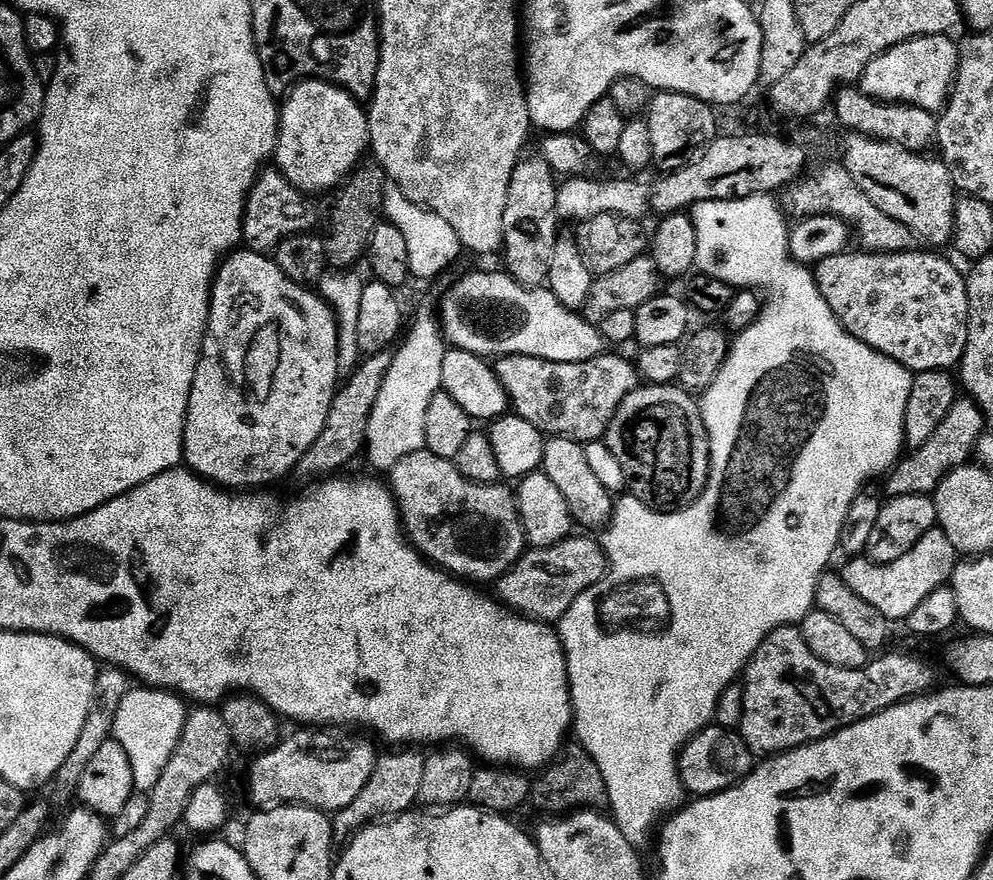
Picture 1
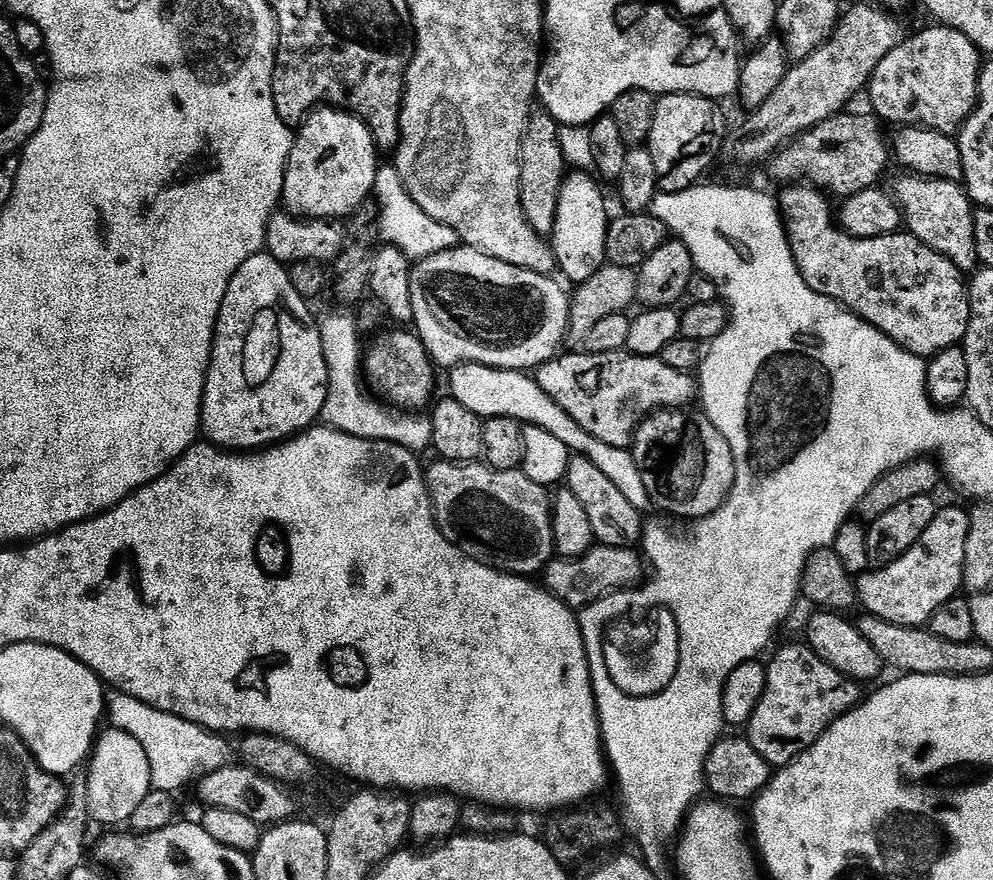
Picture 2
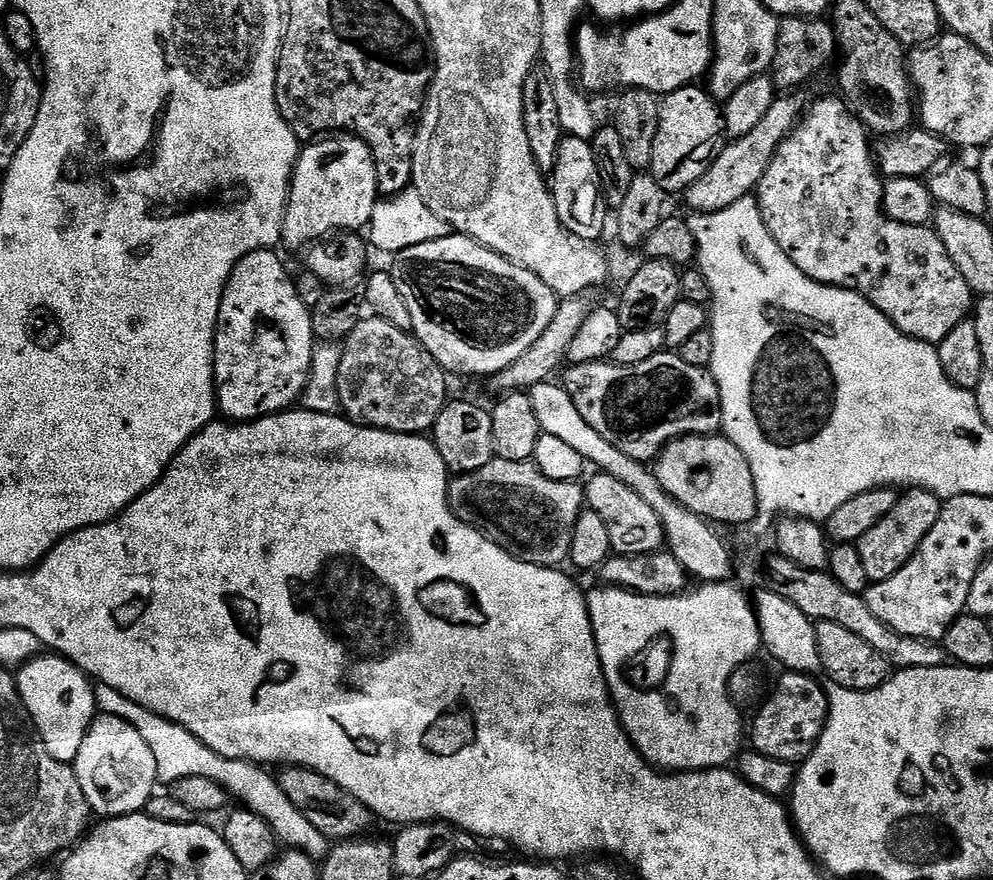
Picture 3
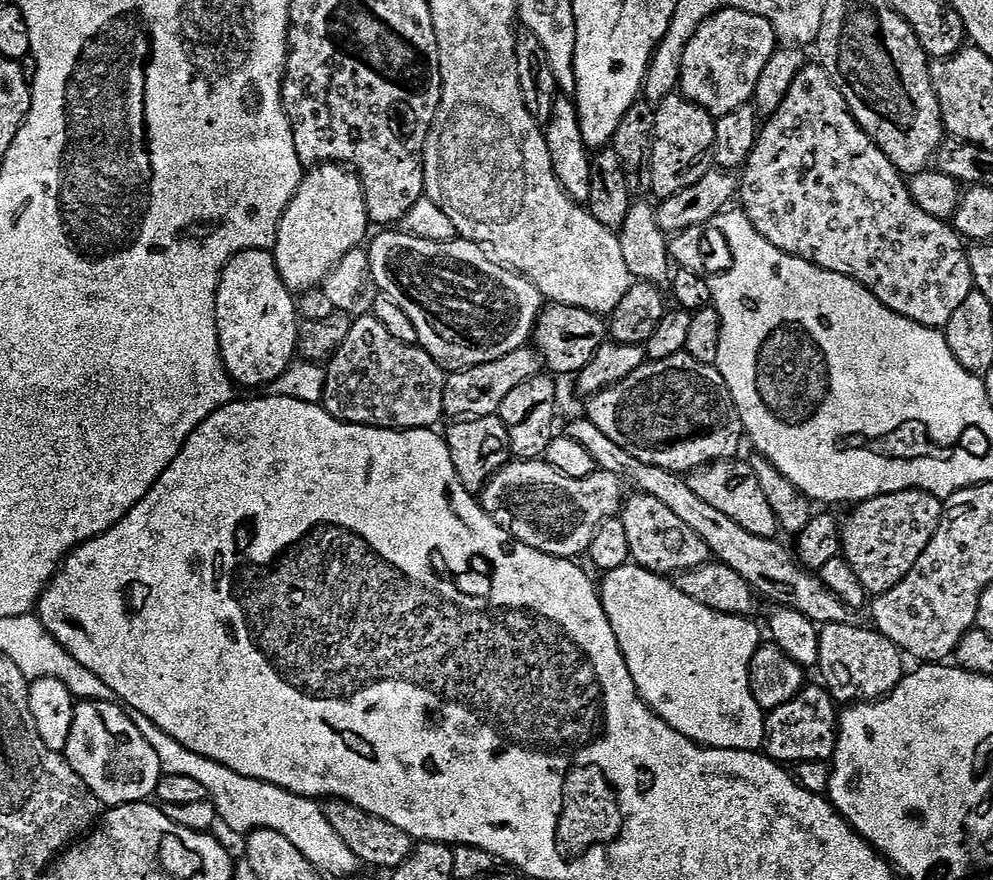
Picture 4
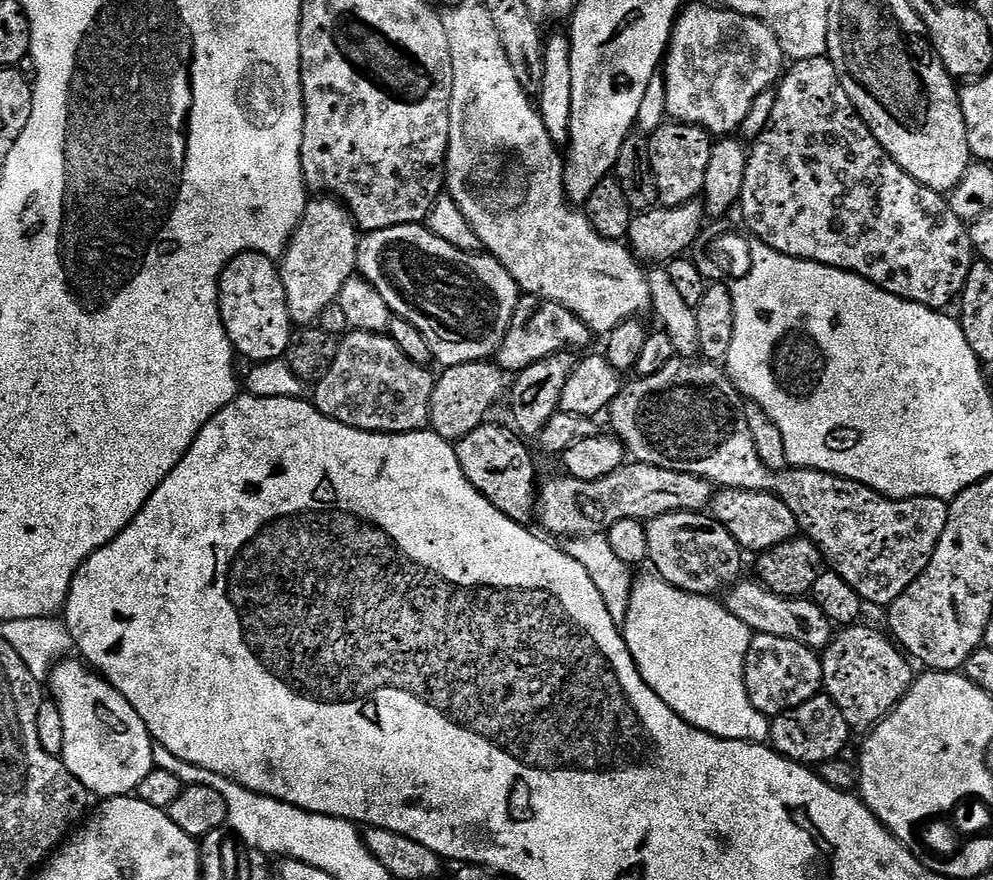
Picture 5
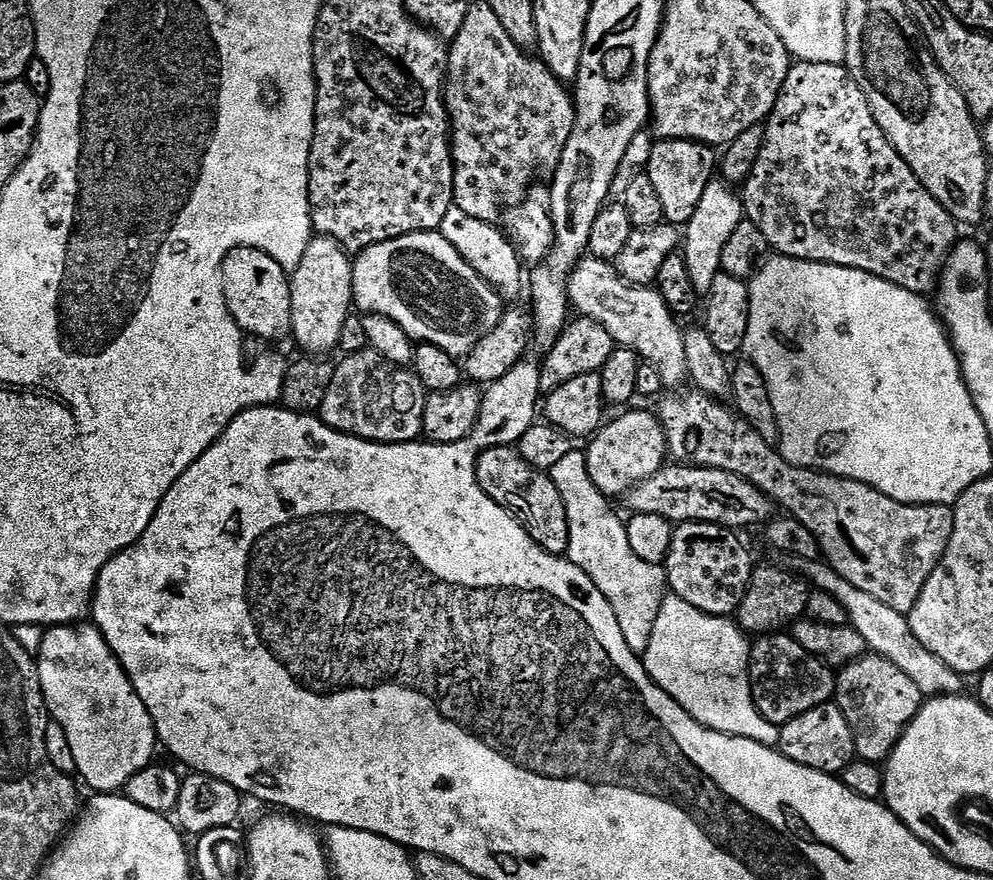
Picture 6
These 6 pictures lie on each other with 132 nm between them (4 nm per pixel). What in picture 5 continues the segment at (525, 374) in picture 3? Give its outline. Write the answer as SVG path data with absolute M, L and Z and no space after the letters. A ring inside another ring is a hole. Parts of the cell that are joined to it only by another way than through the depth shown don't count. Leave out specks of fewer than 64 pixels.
M486 360L470 362L462 366L450 366L444 368L441 373L441 376L435 377L436 385L428 415L430 428L444 440L455 442L466 438L470 430L474 430L489 419L488 411L499 402L503 392L505 395L506 373L499 364Z

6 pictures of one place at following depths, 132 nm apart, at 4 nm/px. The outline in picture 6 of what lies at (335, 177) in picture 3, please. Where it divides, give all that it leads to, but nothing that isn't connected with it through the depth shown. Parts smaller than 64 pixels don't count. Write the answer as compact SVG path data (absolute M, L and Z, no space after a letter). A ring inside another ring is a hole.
M317 235L313 238L304 252L299 253L296 264L296 269L291 269L290 272L290 306L292 307L292 330L290 333L291 339L296 339L298 343L304 347L303 351L308 354L328 354L331 348L335 349L342 338L342 326L346 326L346 318L353 311L354 305L352 302L352 265L353 261L350 259L349 253L345 252L342 245L336 240L331 240L328 236Z

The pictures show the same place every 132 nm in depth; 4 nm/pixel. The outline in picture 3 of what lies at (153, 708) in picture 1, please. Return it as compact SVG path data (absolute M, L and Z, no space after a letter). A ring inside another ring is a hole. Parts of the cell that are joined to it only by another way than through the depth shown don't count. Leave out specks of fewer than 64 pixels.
M97 683L95 690L96 707L103 715L122 718L126 722L130 722L130 726L134 726L134 730L138 730L138 734L142 734L143 740L146 741L146 746L150 746L150 751L154 753L156 778L161 785L171 786L178 778L210 778L214 782L221 784L233 801L241 800L244 803L241 805L247 811L258 814L258 818L262 818L267 822L272 828L272 835L276 837L277 841L285 849L304 852L307 856L313 858L324 858L329 855L330 841L328 837L322 834L322 830L318 830L318 826L310 826L310 818L306 818L306 814L299 812L294 806L294 802L290 802L290 798L286 798L286 794L280 788L279 779L275 775L271 776L268 773L271 771L267 767L251 764L249 760L222 758L222 754L214 754L214 750L210 750L210 746L198 742L198 738L194 738L194 734L190 734L190 730L186 730L166 718L155 716L150 710L138 706L138 702L130 702L130 698L126 698L118 690L110 690L110 686L102 683Z

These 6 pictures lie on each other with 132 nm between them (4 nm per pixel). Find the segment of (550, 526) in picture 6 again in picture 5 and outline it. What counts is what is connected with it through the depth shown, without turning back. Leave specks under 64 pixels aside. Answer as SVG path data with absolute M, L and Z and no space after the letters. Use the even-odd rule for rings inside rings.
M492 423L479 424L466 434L466 438L455 441L458 466L462 466L462 474L466 474L470 486L481 492L499 512L506 514L506 518L516 524L531 525L538 512L536 464L524 445L527 443L511 427Z

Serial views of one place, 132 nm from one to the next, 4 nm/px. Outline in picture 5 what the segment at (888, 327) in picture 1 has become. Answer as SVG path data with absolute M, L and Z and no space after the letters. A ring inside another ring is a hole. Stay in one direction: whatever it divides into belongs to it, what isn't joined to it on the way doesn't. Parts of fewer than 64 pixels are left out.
M827 55L819 56L818 58L806 58L805 60L795 61L783 73L782 79L779 81L778 87L775 89L776 93L776 105L774 106L774 114L772 115L772 120L768 123L768 129L765 130L759 138L751 145L748 154L748 165L746 166L746 182L742 182L742 194L740 195L740 202L738 205L738 212L744 215L744 220L748 223L748 228L753 233L751 234L755 239L760 240L766 246L770 246L774 250L778 250L782 254L787 256L793 256L799 260L809 260L815 264L824 264L827 268L837 268L843 272L852 272L855 276L861 276L870 281L871 284L876 284L882 290L886 290L890 294L894 294L898 298L903 300L909 300L915 304L921 304L927 308L934 308L937 310L947 309L948 303L955 301L959 297L960 293L964 291L966 286L966 278L970 274L970 266L974 259L974 253L972 250L972 239L968 233L969 225L958 218L958 214L954 214L954 210L950 210L947 199L941 193L930 190L926 186L919 184L914 178L910 178L910 174L906 174L906 170L902 170L902 166L898 166L898 162L894 162L894 158L890 158L890 154L886 154L884 147L878 143L874 138L874 134L868 128L868 123L866 123L861 116L856 113L856 107L850 102L850 98L846 94L846 90L842 86L842 82L838 78L835 66L832 65L832 61L828 59Z

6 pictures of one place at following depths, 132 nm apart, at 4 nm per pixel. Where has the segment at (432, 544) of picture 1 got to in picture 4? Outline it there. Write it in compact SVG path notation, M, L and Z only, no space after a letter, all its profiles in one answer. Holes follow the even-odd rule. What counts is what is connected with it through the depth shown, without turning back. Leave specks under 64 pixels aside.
M517 460L504 465L499 472L493 474L491 480L484 485L479 493L480 505L484 507L484 513L492 519L502 530L512 535L514 540L538 550L542 554L557 556L563 560L583 557L592 544L594 534L602 522L619 517L626 499L625 481L612 472L591 472L586 478L570 478L554 466L550 466L547 460Z

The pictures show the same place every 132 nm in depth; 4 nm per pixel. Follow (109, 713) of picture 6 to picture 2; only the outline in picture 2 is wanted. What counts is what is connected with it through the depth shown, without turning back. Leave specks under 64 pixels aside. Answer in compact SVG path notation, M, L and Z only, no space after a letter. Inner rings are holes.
M105 727L97 735L87 768L88 815L95 823L97 820L100 824L123 825L130 814L134 814L134 809L140 805L142 798L153 791L150 758L146 758L146 750L142 750L141 744L130 738L130 734L117 728Z

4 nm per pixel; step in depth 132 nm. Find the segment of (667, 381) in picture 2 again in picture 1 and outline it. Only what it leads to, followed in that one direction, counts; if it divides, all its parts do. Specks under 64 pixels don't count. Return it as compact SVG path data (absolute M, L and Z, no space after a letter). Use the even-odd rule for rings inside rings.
M502 356L494 369L515 415L526 418L549 437L565 436L587 445L605 439L618 406L641 383L631 359L595 356L586 362L550 362L533 356Z

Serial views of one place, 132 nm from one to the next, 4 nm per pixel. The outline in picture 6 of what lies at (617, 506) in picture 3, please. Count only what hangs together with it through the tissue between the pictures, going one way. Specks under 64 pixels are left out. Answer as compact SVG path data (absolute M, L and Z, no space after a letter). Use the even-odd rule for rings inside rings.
M682 524L673 531L670 542L670 554L666 561L666 575L671 595L682 598L682 602L690 602L694 610L702 610L711 616L735 617L740 611L742 598L746 598L746 590L750 586L750 578L754 571L752 556L748 548L739 540L737 533L720 524Z

